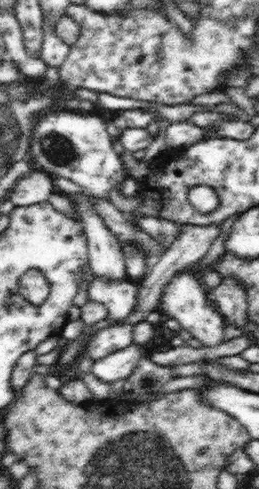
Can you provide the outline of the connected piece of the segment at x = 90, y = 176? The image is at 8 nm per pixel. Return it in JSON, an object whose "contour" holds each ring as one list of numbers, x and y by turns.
{"contour":[[63,110,49,112,38,119,28,157,35,162,35,169,43,170,53,178,65,177,95,198,109,200,109,193,125,181,124,164,113,147,106,121,101,117]]}

